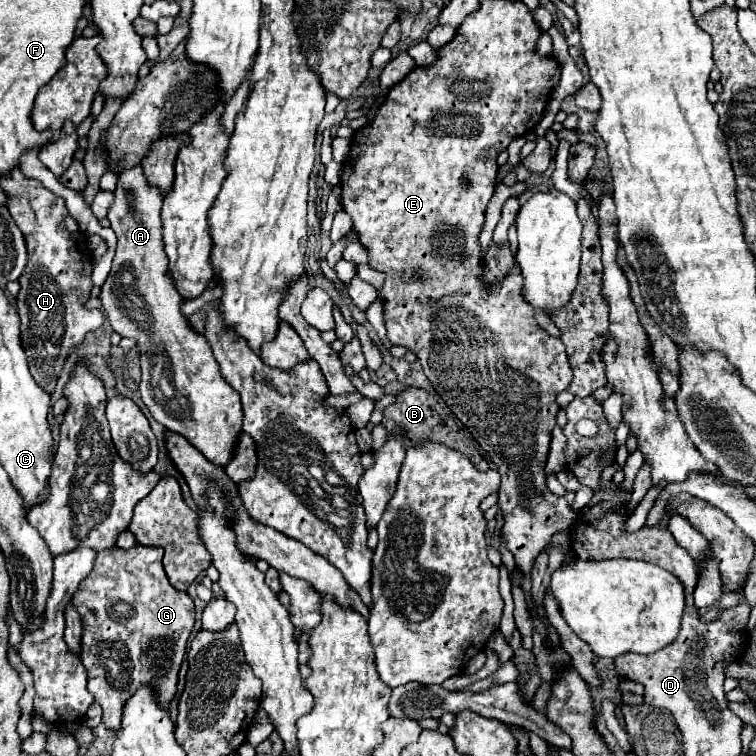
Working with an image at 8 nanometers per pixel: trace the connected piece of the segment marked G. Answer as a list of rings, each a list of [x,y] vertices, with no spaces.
[[[140,544],[132,550],[122,550],[116,546],[102,550],[94,560],[92,572],[80,582],[72,598],[84,626],[80,660],[88,672],[88,690],[104,710],[102,722],[114,734],[118,734],[122,724],[122,706],[138,688],[150,686],[164,710],[170,708],[170,700],[176,694],[178,672],[186,654],[188,636],[194,626],[194,600],[168,582],[162,568],[162,554],[162,548],[148,548]]]

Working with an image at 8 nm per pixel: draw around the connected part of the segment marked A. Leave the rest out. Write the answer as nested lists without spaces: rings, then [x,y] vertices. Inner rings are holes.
[[[142,166],[124,170],[118,176],[114,204],[108,210],[118,246],[112,272],[100,292],[100,302],[112,328],[120,336],[136,340],[140,348],[140,396],[150,414],[170,432],[184,436],[210,462],[226,466],[232,458],[236,438],[242,432],[240,398],[238,392],[224,382],[204,334],[194,332],[182,314],[184,298],[176,292],[174,280],[168,274],[160,208],[162,196],[146,182]],[[126,190],[132,192],[134,212],[130,212]]]

